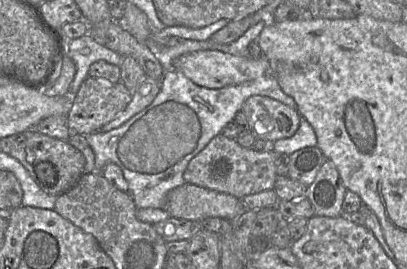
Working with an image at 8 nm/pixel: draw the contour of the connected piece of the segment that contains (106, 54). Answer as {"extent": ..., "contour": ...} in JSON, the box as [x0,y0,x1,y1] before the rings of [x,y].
{"extent":[66,33,126,94],"contour":[[[88,33],[76,39],[66,38],[66,55],[76,66],[75,77],[69,87],[69,92],[72,94],[77,93],[83,81],[89,76],[89,67],[94,62],[105,60],[120,66],[123,57],[126,57],[101,45]]]}

